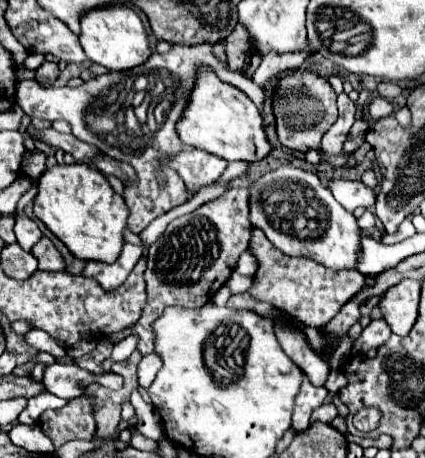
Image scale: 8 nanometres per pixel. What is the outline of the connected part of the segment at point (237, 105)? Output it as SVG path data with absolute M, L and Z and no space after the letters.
M200 66L194 88L176 124L176 132L186 146L202 148L210 154L218 154L226 160L256 162L268 156L270 144L262 126L262 116L254 102L236 86L222 82L210 66Z

